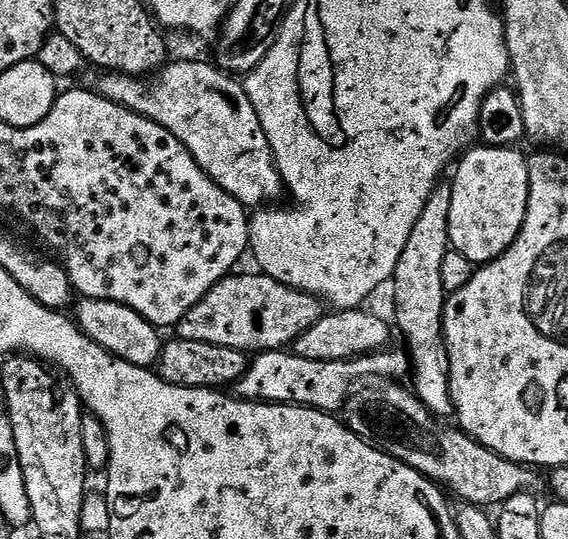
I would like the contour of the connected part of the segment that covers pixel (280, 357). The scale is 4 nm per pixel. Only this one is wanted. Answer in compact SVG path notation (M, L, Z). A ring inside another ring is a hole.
M385 347L378 353L366 353L351 361L315 361L302 359L291 351L255 354L248 362L248 370L234 386L235 396L245 401L262 401L273 405L304 405L307 409L322 409L335 414L343 410L359 377L404 379L410 373L410 358L403 348Z

